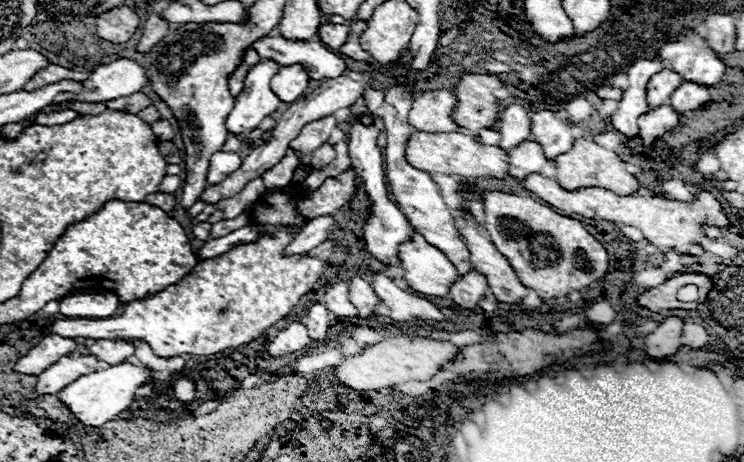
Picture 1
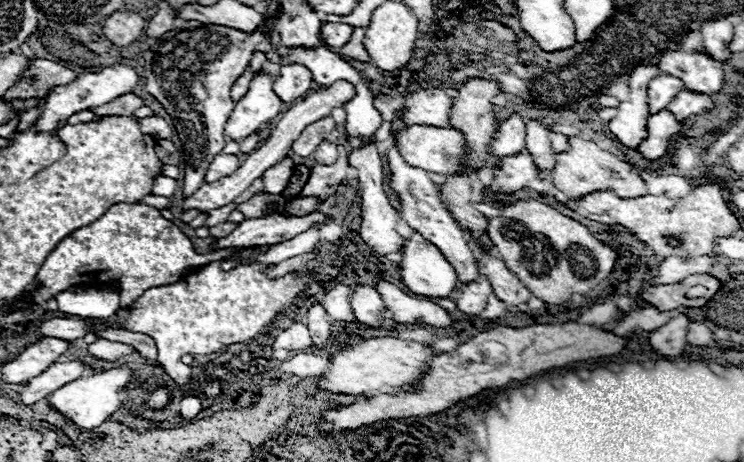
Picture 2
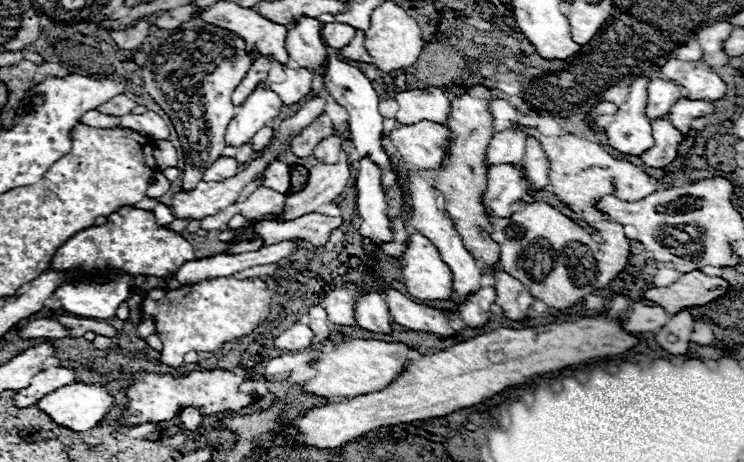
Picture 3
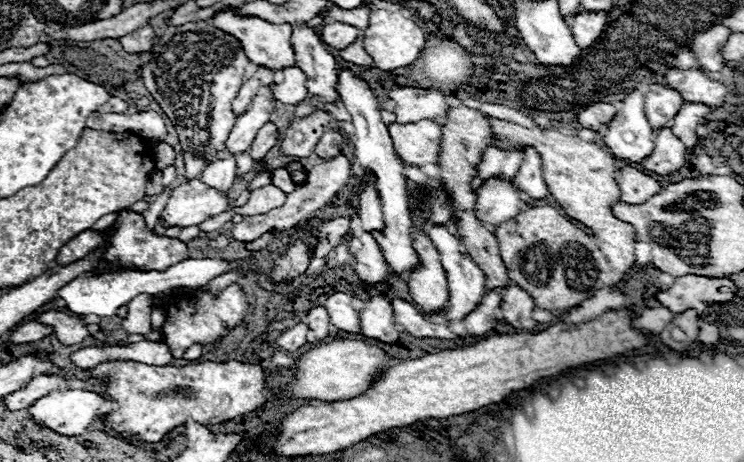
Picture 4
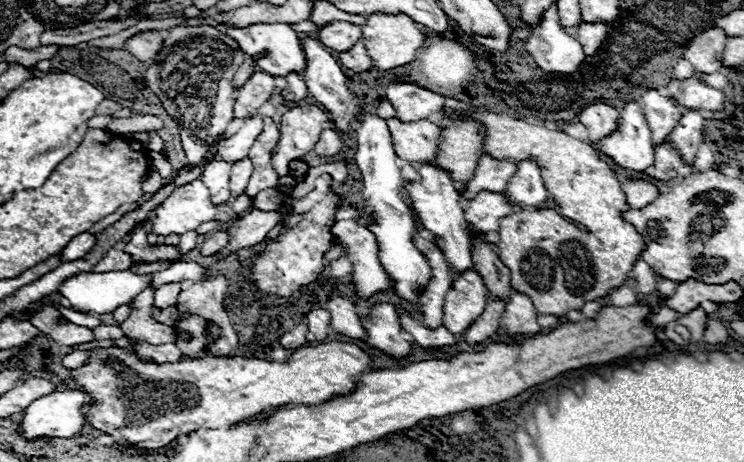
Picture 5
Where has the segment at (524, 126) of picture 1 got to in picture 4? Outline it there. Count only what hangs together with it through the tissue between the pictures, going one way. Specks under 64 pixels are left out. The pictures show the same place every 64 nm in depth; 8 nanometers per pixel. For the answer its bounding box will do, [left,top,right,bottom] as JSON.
[474,146,524,188]

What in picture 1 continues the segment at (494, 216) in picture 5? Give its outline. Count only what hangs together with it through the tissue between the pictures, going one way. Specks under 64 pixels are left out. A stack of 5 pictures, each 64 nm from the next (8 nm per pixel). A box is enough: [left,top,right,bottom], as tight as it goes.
[508,138,548,180]

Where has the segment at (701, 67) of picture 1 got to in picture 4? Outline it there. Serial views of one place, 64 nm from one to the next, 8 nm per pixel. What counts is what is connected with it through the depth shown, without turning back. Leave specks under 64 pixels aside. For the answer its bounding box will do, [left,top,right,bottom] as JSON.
[666,68,728,108]

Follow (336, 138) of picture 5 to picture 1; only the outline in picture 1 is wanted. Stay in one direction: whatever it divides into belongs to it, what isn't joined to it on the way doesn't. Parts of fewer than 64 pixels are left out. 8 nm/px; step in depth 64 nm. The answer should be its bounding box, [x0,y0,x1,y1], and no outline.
[310,144,336,170]

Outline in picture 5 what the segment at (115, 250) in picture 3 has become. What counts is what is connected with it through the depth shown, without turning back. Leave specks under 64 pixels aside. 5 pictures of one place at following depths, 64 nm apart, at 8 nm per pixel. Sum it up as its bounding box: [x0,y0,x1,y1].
[60,224,180,262]

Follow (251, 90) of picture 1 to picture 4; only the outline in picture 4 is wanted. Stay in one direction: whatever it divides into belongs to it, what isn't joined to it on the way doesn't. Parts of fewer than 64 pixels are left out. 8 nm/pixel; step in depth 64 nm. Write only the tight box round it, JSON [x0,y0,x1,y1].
[226,94,276,156]

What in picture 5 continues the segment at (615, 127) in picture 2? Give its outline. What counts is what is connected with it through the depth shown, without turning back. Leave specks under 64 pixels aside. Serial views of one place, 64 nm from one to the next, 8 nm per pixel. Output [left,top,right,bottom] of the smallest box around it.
[598,100,654,172]

